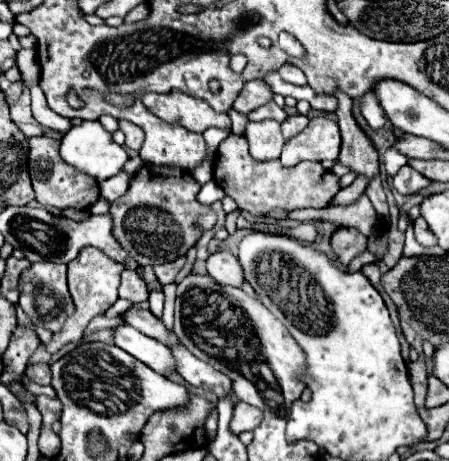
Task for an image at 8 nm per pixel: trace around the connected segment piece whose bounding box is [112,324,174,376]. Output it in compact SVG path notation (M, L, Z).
M128 324L116 326L112 338L118 348L132 354L134 358L144 362L158 374L166 376L168 372L174 372L174 356L166 344L160 344L158 340L144 336L142 332L138 332L136 328Z

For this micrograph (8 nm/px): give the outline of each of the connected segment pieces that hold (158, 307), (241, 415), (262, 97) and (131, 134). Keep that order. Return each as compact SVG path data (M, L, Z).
M152 292L152 294L150 294L150 298L148 298L148 302L150 302L150 310L154 312L154 316L156 316L156 318L162 318L164 294L162 294L162 292Z
M238 402L234 406L234 416L230 420L230 432L238 436L240 432L254 430L260 422L262 422L262 412L258 412L254 406Z
M252 80L252 82L244 84L244 88L238 94L232 108L240 114L248 114L248 112L256 110L258 106L266 104L268 100L272 100L272 90L262 80Z
M122 118L118 120L118 126L126 134L126 146L128 148L140 148L142 146L142 142L144 142L144 130L140 126L136 126L136 124L128 122L128 120L122 120Z

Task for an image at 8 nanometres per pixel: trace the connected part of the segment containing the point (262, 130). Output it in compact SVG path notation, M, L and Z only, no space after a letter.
M262 120L262 122L248 122L246 134L250 142L250 154L256 160L274 160L280 156L284 146L280 122L276 120Z

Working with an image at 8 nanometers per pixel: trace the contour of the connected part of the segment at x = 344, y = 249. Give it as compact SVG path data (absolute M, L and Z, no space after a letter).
M340 228L332 236L332 250L336 252L342 264L350 264L350 260L356 254L364 252L366 246L368 246L368 238L354 228Z

